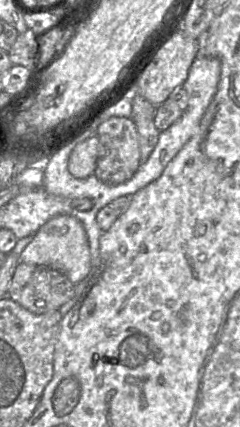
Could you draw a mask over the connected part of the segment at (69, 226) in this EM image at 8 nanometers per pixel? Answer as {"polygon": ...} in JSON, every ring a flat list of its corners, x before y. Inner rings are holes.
{"polygon":[[66,214,51,218,33,235,32,241,20,254,19,262,61,271,74,285,84,280,90,273,91,259,88,237,82,223]]}

